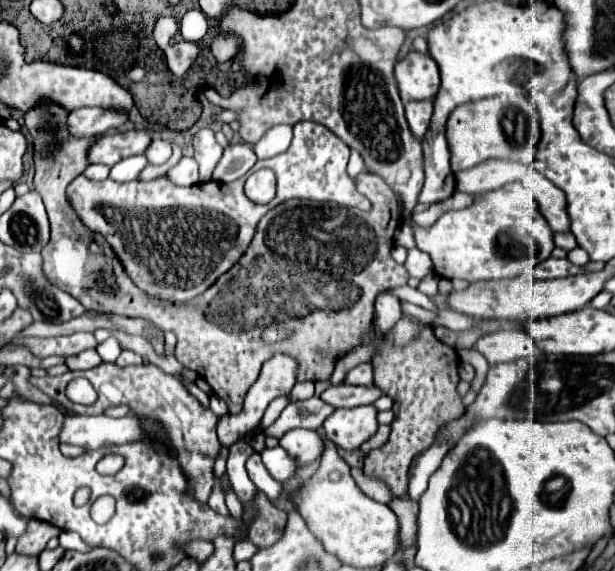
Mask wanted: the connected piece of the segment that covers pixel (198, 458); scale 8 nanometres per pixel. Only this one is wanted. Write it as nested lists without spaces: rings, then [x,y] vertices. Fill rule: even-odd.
[[[102,363],[102,365],[88,369],[88,371],[68,371],[68,373],[58,375],[58,377],[48,375],[42,379],[32,377],[30,381],[40,391],[44,391],[48,397],[62,403],[64,407],[74,409],[80,415],[102,415],[108,407],[128,403],[136,415],[148,415],[148,417],[160,419],[160,423],[164,423],[164,431],[168,431],[168,437],[172,439],[172,445],[178,451],[180,469],[186,475],[186,481],[190,481],[188,493],[206,505],[206,501],[214,489],[214,483],[216,483],[212,467],[214,467],[214,459],[220,451],[220,443],[216,439],[216,419],[218,417],[210,409],[204,409],[196,401],[196,397],[192,397],[186,391],[186,387],[178,381],[178,377],[164,373],[160,367],[156,367],[152,363],[128,365],[128,367],[118,367],[114,363]],[[76,377],[84,377],[92,383],[92,387],[98,393],[96,403],[78,405],[66,397],[66,393],[64,393],[66,385],[68,385],[68,381],[72,381]]]

